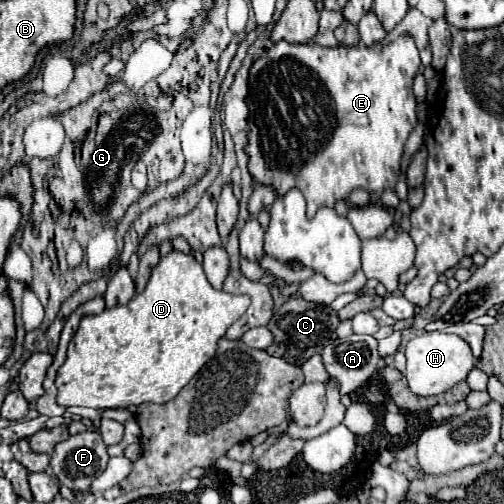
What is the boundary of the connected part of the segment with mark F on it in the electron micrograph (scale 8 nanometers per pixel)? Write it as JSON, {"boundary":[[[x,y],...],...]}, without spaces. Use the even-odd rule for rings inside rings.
{"boundary":[[[85,431],[57,443],[49,465],[61,485],[75,491],[85,491],[89,483],[105,471],[107,461],[109,455],[101,433]]]}

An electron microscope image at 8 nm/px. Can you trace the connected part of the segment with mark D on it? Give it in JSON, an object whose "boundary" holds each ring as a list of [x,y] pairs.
{"boundary":[[[171,251],[161,257],[151,271],[147,287],[129,303],[103,309],[97,315],[85,315],[81,319],[79,329],[69,343],[67,359],[55,377],[57,403],[63,407],[83,405],[93,409],[127,409],[147,401],[171,401],[215,355],[217,341],[225,335],[227,327],[247,311],[249,303],[247,295],[229,295],[213,289],[203,273],[203,267],[191,253]]]}

